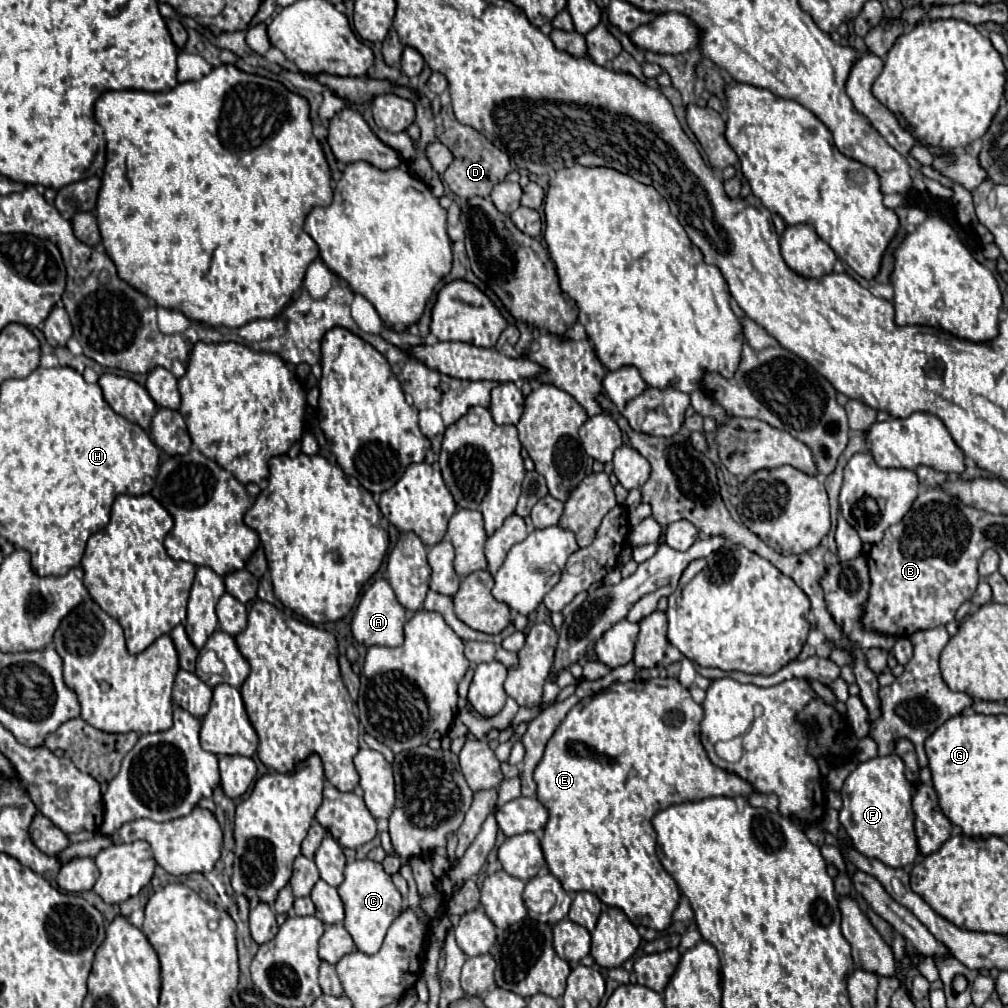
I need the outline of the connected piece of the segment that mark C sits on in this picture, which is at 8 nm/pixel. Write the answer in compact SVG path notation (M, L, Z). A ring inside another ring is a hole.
M369 859L353 861L345 867L345 881L339 885L339 895L345 903L345 929L353 937L357 951L375 955L381 949L389 927L403 911L403 897L393 885L391 875L385 873L381 863Z

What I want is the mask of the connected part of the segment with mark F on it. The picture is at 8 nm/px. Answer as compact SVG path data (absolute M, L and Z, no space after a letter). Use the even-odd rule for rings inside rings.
M875 757L857 765L841 789L843 807L839 811L839 821L859 853L879 859L889 867L905 867L915 863L919 847L913 829L909 795L913 795L913 787L905 777L905 765L901 757Z

